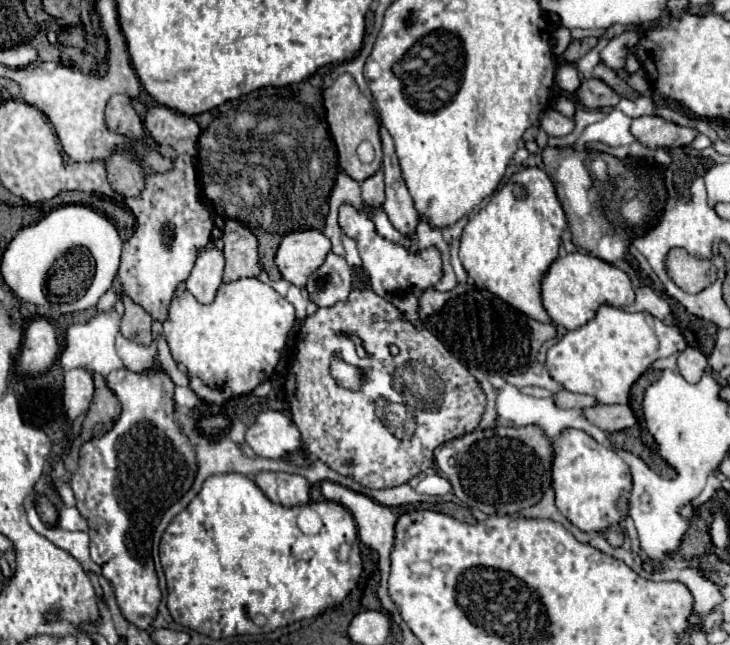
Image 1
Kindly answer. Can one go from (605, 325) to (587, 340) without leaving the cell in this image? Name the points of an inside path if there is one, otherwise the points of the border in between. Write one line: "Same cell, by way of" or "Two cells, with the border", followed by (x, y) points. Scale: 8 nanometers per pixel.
Same cell, by way of (599, 334)

